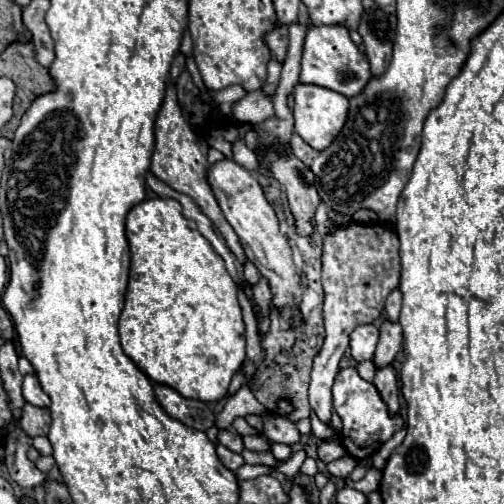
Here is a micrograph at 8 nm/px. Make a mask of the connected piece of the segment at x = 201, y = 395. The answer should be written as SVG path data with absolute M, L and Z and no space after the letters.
M145 199L139 205L135 205L129 215L127 215L127 225L125 225L125 233L127 233L127 241L131 247L131 271L129 271L129 289L127 289L127 297L125 297L125 307L123 313L119 317L119 337L121 337L121 347L123 351L135 361L135 365L149 375L153 381L157 383L165 383L171 389L175 389L177 393L181 393L183 397L189 399L199 399L199 401L219 401L227 395L229 391L229 383L233 379L233 375L241 369L241 363L245 359L245 323L241 317L241 307L239 307L239 299L237 299L237 287L233 283L233 279L229 277L223 259L213 251L211 243L197 231L195 223L191 223L183 217L181 213L181 205L175 199Z

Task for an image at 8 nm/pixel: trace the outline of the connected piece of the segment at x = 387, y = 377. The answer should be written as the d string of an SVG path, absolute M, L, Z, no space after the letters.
M393 365L379 369L373 385L377 387L383 403L387 405L389 415L397 415L399 413L399 387L397 387L397 377L395 377Z

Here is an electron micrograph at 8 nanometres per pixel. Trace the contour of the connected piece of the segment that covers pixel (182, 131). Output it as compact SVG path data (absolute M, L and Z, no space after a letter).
M167 85L167 91L165 91L165 101L161 105L161 111L155 119L155 149L153 149L153 155L151 155L151 173L157 175L161 181L165 181L167 185L171 185L175 191L181 191L185 195L189 195L199 207L201 211L213 221L213 225L219 229L219 233L223 235L227 247L231 249L231 253L239 259L241 265L247 263L247 257L241 249L241 243L233 231L233 227L225 221L223 213L221 213L221 207L211 191L211 185L207 181L207 171L209 171L209 165L207 165L207 151L209 151L209 145L203 137L197 137L193 133L193 129L189 127L189 123L183 119L181 115L181 109L177 105L177 95L175 95L175 85Z

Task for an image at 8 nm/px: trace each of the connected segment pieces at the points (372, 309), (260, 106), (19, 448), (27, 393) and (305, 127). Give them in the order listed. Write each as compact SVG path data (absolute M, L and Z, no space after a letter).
M331 219L331 233L323 235L323 289L325 289L325 343L313 361L309 403L323 423L331 419L331 387L339 371L339 361L349 347L353 327L373 323L385 309L387 295L399 285L399 237L395 229L375 223L337 223Z
M253 91L253 93L247 93L241 101L233 105L233 115L239 123L257 125L273 117L275 111L273 111L271 99L267 99L263 91Z
M21 429L7 435L5 465L9 469L11 479L21 487L37 487L37 485L43 485L47 479L47 473L39 471L35 463L27 459L27 449L31 447L31 443L33 439L27 437Z
M25 375L25 381L23 381L23 397L27 403L35 405L35 407L49 407L49 397L47 393L41 389L39 385L39 379L35 375Z
M297 83L297 87L293 89L293 97L295 97L295 109L293 109L295 133L299 133L301 139L307 141L313 149L323 151L325 147L329 147L329 143L339 135L339 131L345 125L349 111L347 97L337 91L317 85L307 85L307 83Z

